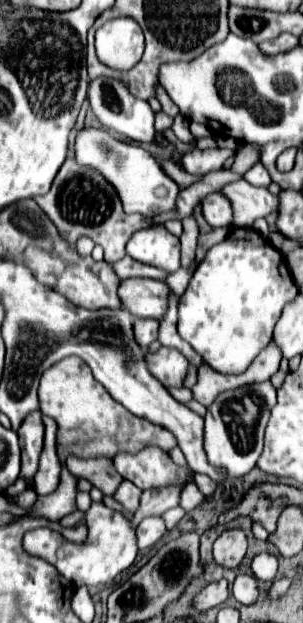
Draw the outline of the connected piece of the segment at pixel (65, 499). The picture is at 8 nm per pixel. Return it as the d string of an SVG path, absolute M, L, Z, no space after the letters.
M60 462L62 474L60 474L60 486L56 492L48 496L40 496L38 502L32 506L34 516L44 516L48 520L58 522L62 516L76 510L76 486L78 478L66 468L66 462Z

